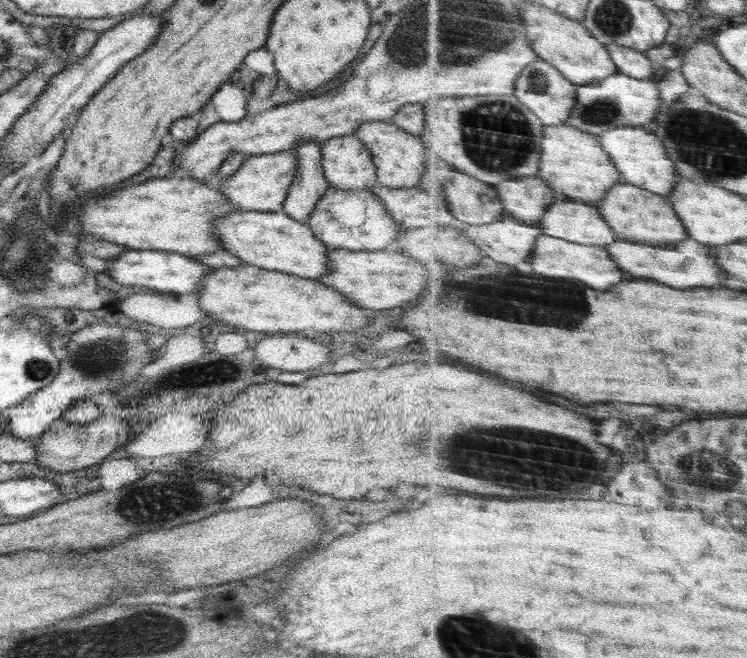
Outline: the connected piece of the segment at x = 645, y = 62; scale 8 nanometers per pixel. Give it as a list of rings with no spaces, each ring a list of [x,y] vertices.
[[[617,44],[608,48],[614,62],[617,62],[620,72],[629,74],[634,78],[650,79],[659,66],[644,51]]]

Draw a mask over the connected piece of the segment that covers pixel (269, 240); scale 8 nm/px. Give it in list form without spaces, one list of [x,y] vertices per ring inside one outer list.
[[[236,210],[218,217],[213,225],[216,228],[218,241],[222,243],[222,249],[242,260],[244,265],[256,266],[263,270],[292,274],[300,278],[312,280],[318,280],[322,275],[328,273],[328,268],[330,268],[328,253],[331,252],[332,248],[316,239],[316,235],[310,231],[310,227],[306,222],[294,220],[286,213]]]

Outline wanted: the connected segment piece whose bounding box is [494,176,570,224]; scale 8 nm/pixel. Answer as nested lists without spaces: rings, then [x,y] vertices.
[[[540,176],[508,180],[494,187],[500,191],[508,214],[533,224],[540,224],[542,217],[558,201],[570,199],[566,194],[554,190]]]

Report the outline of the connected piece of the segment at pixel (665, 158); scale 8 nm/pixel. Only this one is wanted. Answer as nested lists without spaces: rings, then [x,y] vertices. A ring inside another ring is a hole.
[[[621,126],[609,133],[602,133],[599,137],[605,149],[613,155],[614,162],[621,171],[622,183],[632,183],[656,194],[669,195],[684,180],[680,178],[681,171],[677,169],[677,164],[666,154],[662,140],[644,126]]]

